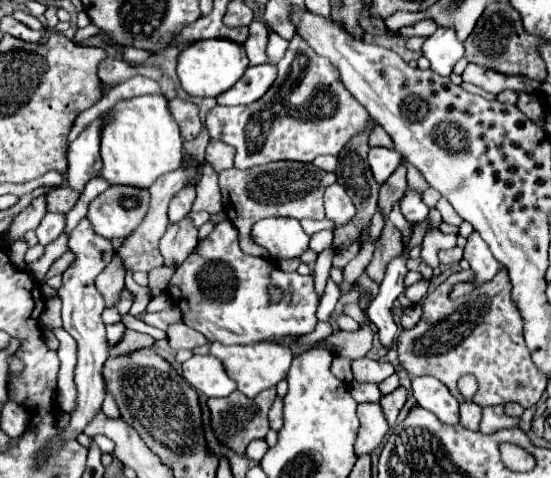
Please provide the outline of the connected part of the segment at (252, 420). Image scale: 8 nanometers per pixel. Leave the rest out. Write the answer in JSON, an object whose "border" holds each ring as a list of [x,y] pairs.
{"border":[[[267,388],[255,398],[247,398],[241,392],[237,392],[237,390],[231,396],[225,396],[225,398],[209,398],[207,404],[209,404],[209,410],[211,410],[211,424],[213,424],[215,434],[221,440],[221,444],[233,448],[237,454],[243,454],[251,440],[265,438],[265,434],[269,430],[267,412],[269,412],[275,396],[277,396],[277,390],[275,388]]]}

